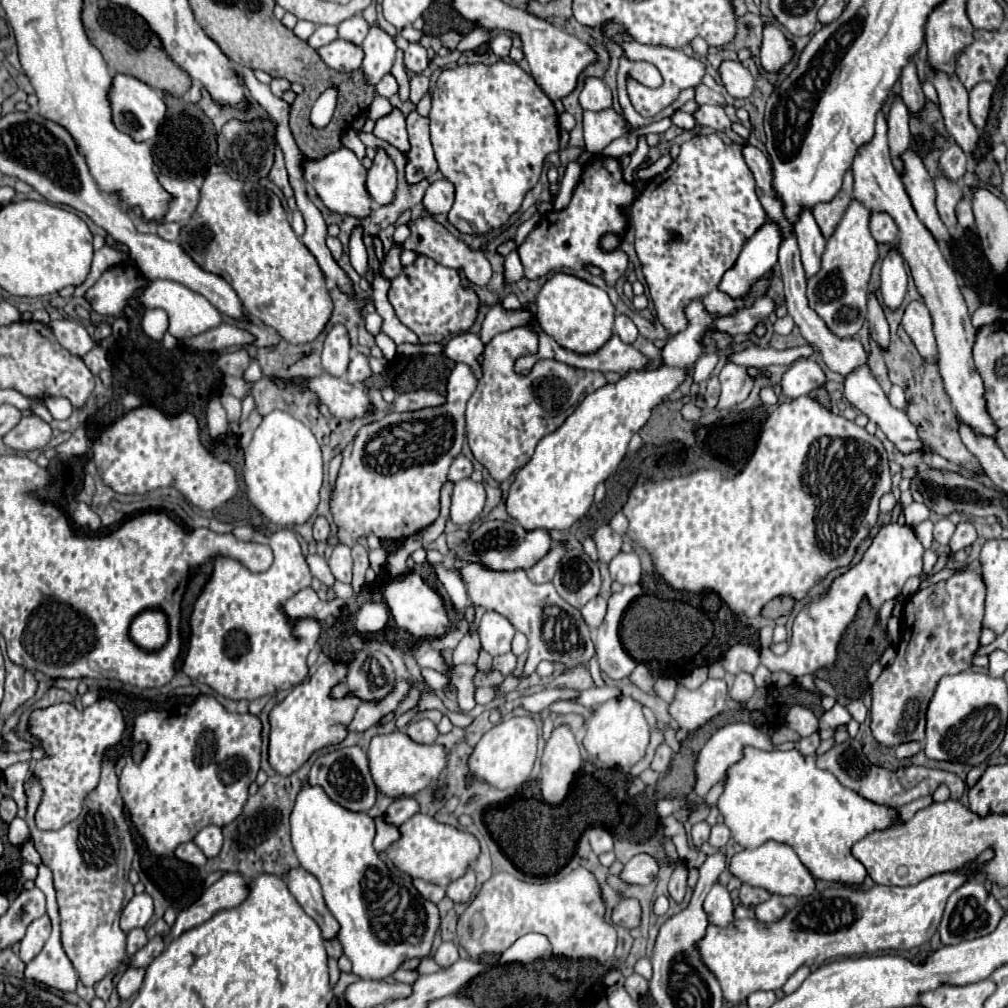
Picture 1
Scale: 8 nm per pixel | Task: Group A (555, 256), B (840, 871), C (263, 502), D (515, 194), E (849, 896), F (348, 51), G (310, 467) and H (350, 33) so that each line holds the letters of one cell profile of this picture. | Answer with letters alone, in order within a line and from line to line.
A
B
C G
D
E
F
H

